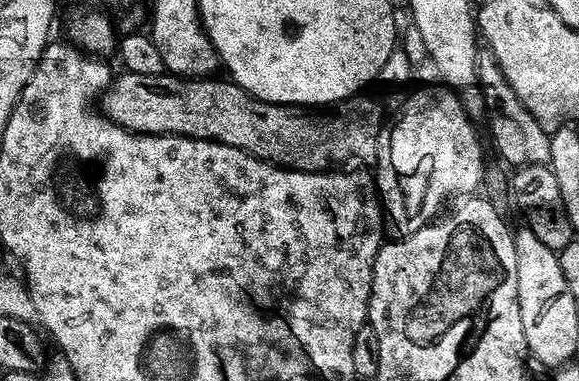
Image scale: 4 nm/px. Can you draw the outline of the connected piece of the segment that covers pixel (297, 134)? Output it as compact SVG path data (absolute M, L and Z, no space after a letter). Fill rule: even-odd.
M122 71L121 76L114 75L111 83L99 97L100 111L112 121L113 124L123 126L128 132L136 132L147 136L194 136L197 140L214 140L227 146L242 148L244 152L250 152L260 160L268 160L270 164L279 164L286 168L297 168L300 172L320 172L332 169L340 160L349 160L354 156L357 160L372 161L377 155L377 140L381 137L383 119L381 120L381 108L373 100L368 100L365 94L358 94L350 99L343 100L339 104L318 110L313 106L298 106L295 104L272 104L266 100L256 100L250 92L244 92L238 84L233 83L232 79L217 80L218 78L178 78L172 74L131 74Z

